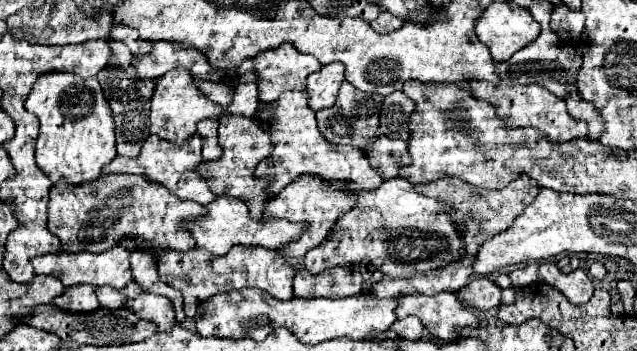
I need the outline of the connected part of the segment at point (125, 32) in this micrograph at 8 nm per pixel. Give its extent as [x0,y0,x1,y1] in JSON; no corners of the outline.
[111,25,149,53]

